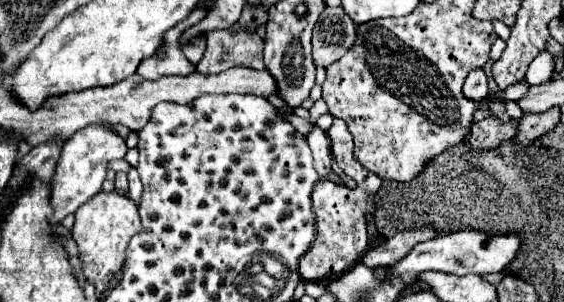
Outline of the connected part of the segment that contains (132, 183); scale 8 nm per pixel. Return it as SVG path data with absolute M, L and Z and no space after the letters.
M131 165L129 167L129 173L127 173L127 177L129 177L129 197L135 201L135 203L139 203L139 199L141 199L141 179L139 179L139 173L137 173L137 169Z

